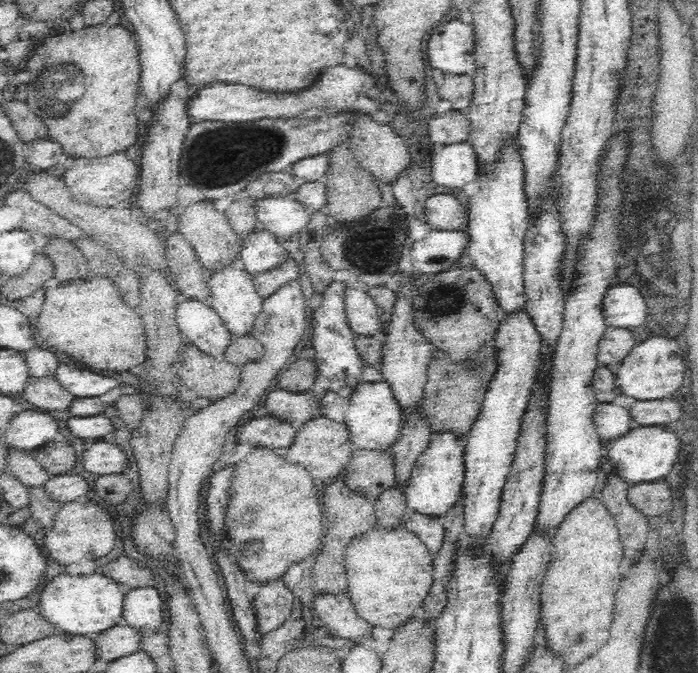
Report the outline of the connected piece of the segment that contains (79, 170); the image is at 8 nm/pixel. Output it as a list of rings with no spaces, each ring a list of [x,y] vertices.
[[[114,152],[108,156],[80,156],[74,159],[70,170],[65,171],[62,182],[80,202],[94,206],[114,207],[122,201],[130,200],[136,192],[140,162],[132,162],[124,152]]]

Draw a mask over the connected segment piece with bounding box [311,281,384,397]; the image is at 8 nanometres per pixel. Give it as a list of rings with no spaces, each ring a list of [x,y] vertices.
[[[334,281],[323,297],[317,297],[312,319],[314,336],[311,346],[315,350],[319,372],[326,378],[327,391],[350,397],[359,384],[382,381],[384,378],[381,371],[375,369],[372,364],[366,364],[356,350],[353,340],[356,335],[347,324],[344,290],[344,283]]]

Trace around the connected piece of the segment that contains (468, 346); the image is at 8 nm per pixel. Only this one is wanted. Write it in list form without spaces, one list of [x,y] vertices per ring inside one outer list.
[[[454,266],[422,279],[420,288],[414,295],[414,306],[415,323],[419,326],[420,333],[424,333],[424,337],[435,348],[450,354],[454,362],[462,362],[466,354],[492,340],[500,327],[500,320],[505,316],[500,310],[493,286],[474,266]]]

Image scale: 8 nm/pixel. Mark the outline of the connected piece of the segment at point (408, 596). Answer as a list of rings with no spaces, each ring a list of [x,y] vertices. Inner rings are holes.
[[[387,488],[375,500],[377,528],[354,539],[346,552],[352,604],[358,616],[373,626],[396,630],[412,618],[414,610],[424,604],[431,590],[435,557],[416,533],[399,527],[401,518],[408,513],[403,489]]]

